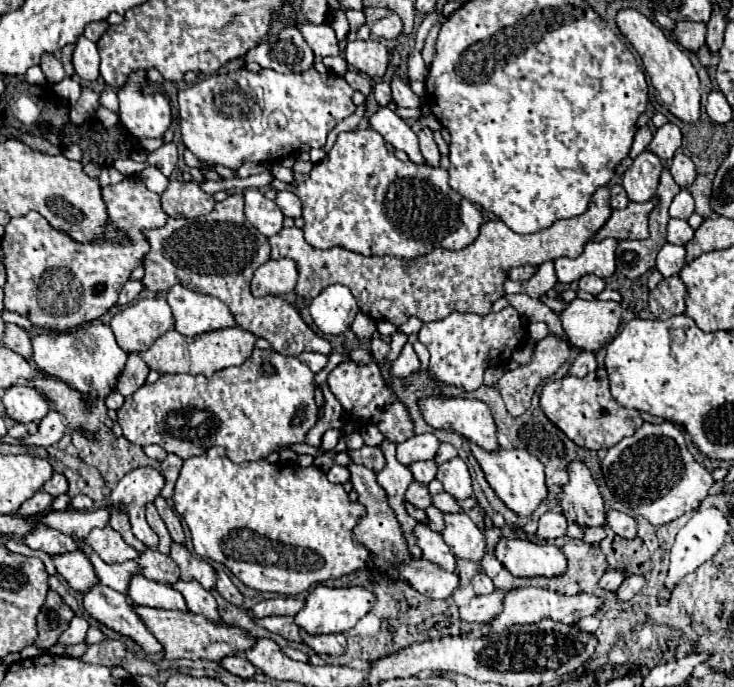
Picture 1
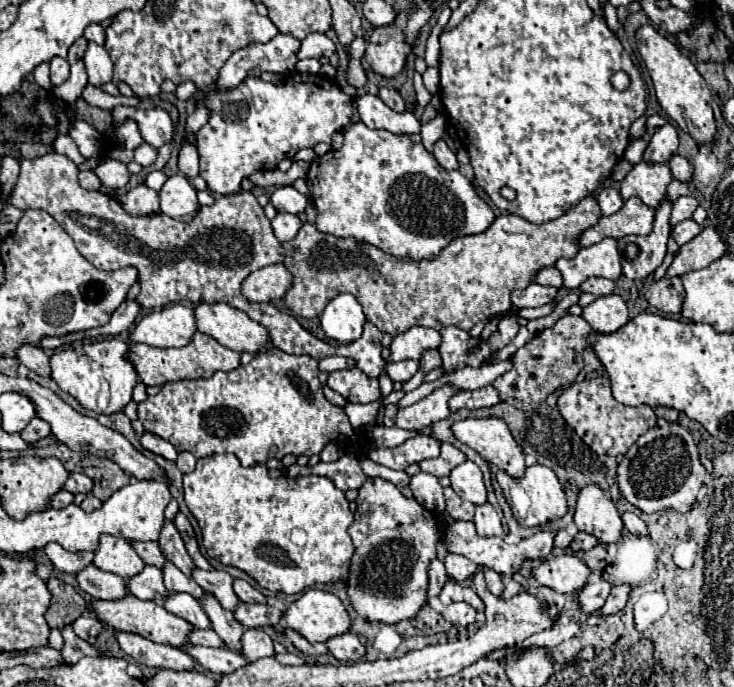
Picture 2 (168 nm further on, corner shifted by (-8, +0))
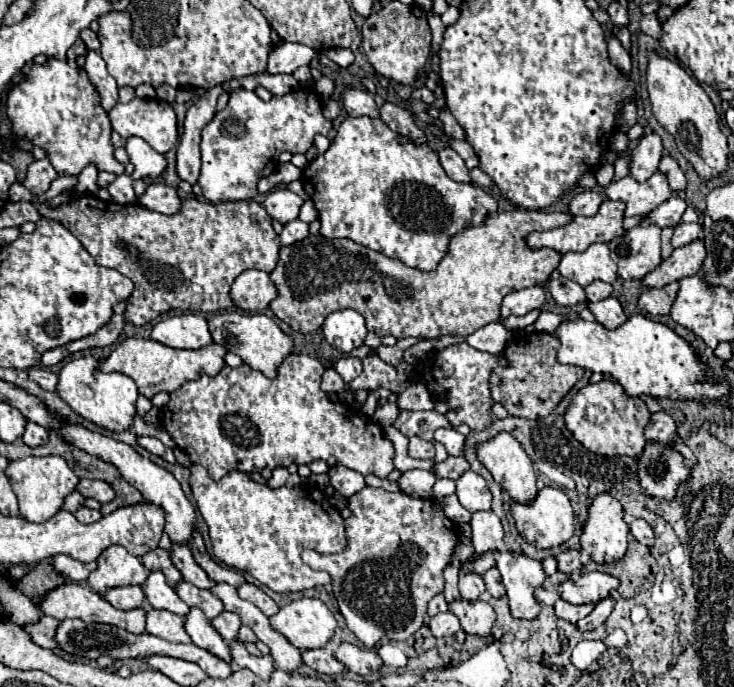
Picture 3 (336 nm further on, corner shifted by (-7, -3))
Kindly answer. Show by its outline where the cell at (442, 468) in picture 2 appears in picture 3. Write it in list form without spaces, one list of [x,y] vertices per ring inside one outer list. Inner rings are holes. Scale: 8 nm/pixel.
[[[447,456],[445,462],[435,462],[435,476],[437,478],[457,480],[465,470],[469,470],[469,462],[463,456]]]

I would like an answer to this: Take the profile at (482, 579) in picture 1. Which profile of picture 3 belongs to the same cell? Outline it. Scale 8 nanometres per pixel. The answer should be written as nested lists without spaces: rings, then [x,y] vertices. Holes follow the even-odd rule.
[[[495,566],[483,576],[483,580],[485,580],[485,586],[487,586],[487,590],[491,592],[491,596],[495,596],[495,598],[505,596],[505,588],[503,588],[503,584],[501,584],[501,576],[499,576],[499,570],[497,570]]]

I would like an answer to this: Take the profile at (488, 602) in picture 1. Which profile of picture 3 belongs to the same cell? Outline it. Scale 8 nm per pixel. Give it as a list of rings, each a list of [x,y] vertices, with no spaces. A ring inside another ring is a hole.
[[[439,612],[429,620],[429,628],[437,638],[441,638],[441,636],[457,634],[461,630],[461,624],[453,612]]]

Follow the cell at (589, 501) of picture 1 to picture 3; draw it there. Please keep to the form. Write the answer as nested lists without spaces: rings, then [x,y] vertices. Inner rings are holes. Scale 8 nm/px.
[[[597,494],[591,504],[589,504],[589,510],[587,510],[587,520],[583,524],[583,532],[581,532],[581,550],[589,552],[591,558],[599,564],[611,564],[611,562],[617,562],[625,556],[627,552],[627,534],[629,534],[629,528],[627,524],[623,522],[621,518],[621,504],[609,496],[609,494]]]

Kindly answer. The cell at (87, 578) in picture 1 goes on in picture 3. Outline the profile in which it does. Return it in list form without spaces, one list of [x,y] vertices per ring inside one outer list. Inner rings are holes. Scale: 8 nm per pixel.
[[[119,586],[119,588],[109,588],[103,598],[119,608],[119,610],[131,610],[131,608],[139,608],[145,600],[145,594],[141,590],[141,586]]]

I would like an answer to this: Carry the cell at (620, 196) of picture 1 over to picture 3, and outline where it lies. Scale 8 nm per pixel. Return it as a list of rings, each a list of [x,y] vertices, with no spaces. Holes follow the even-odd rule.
[[[585,190],[575,194],[569,212],[575,216],[595,216],[595,212],[599,212],[599,204],[603,204],[603,196],[593,190]]]

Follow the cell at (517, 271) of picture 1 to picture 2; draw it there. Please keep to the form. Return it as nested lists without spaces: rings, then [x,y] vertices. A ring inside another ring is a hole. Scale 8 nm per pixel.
[[[544,267],[542,271],[538,271],[538,275],[536,275],[534,281],[540,283],[540,285],[556,287],[556,289],[562,289],[562,287],[564,287],[564,283],[562,283],[562,275],[560,275],[560,271],[558,271],[556,267]]]

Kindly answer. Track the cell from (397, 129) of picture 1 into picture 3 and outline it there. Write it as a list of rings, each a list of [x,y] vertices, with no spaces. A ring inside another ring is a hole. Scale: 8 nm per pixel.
[[[347,88],[345,90],[343,108],[353,118],[359,118],[359,116],[379,118],[379,110],[377,110],[377,104],[375,104],[373,96],[367,90],[361,90],[361,88]]]

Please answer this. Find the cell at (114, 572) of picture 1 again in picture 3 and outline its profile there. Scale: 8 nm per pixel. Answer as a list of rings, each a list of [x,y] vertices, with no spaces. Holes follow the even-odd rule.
[[[151,572],[145,580],[145,584],[141,586],[145,592],[147,602],[153,608],[161,608],[161,610],[169,610],[175,612],[179,616],[185,616],[189,612],[189,606],[177,596],[177,592],[167,584],[165,576],[161,572]]]

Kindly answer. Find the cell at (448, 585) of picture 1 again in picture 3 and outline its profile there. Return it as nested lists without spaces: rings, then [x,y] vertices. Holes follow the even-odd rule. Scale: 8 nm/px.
[[[457,598],[457,600],[449,602],[447,606],[461,620],[461,626],[465,632],[479,634],[479,636],[491,634],[491,628],[495,622],[495,612],[487,602],[481,602],[481,600],[469,602],[469,600]]]

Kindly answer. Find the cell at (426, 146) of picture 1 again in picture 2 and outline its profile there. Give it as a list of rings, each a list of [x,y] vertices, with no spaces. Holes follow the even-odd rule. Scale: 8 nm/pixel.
[[[438,141],[438,143],[436,143],[436,147],[434,147],[434,157],[436,157],[436,161],[440,161],[440,165],[444,165],[444,169],[448,169],[448,171],[458,169],[456,153],[446,145],[446,141]]]

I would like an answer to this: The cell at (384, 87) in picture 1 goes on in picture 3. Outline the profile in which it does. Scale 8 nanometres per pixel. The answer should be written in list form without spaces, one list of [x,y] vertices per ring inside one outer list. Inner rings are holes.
[[[385,102],[381,108],[379,108],[379,114],[381,114],[381,120],[395,132],[395,134],[401,134],[401,136],[407,136],[411,138],[415,144],[421,144],[425,142],[425,134],[417,128],[417,124],[413,122],[413,116],[397,106],[397,104],[391,104],[391,102]]]

